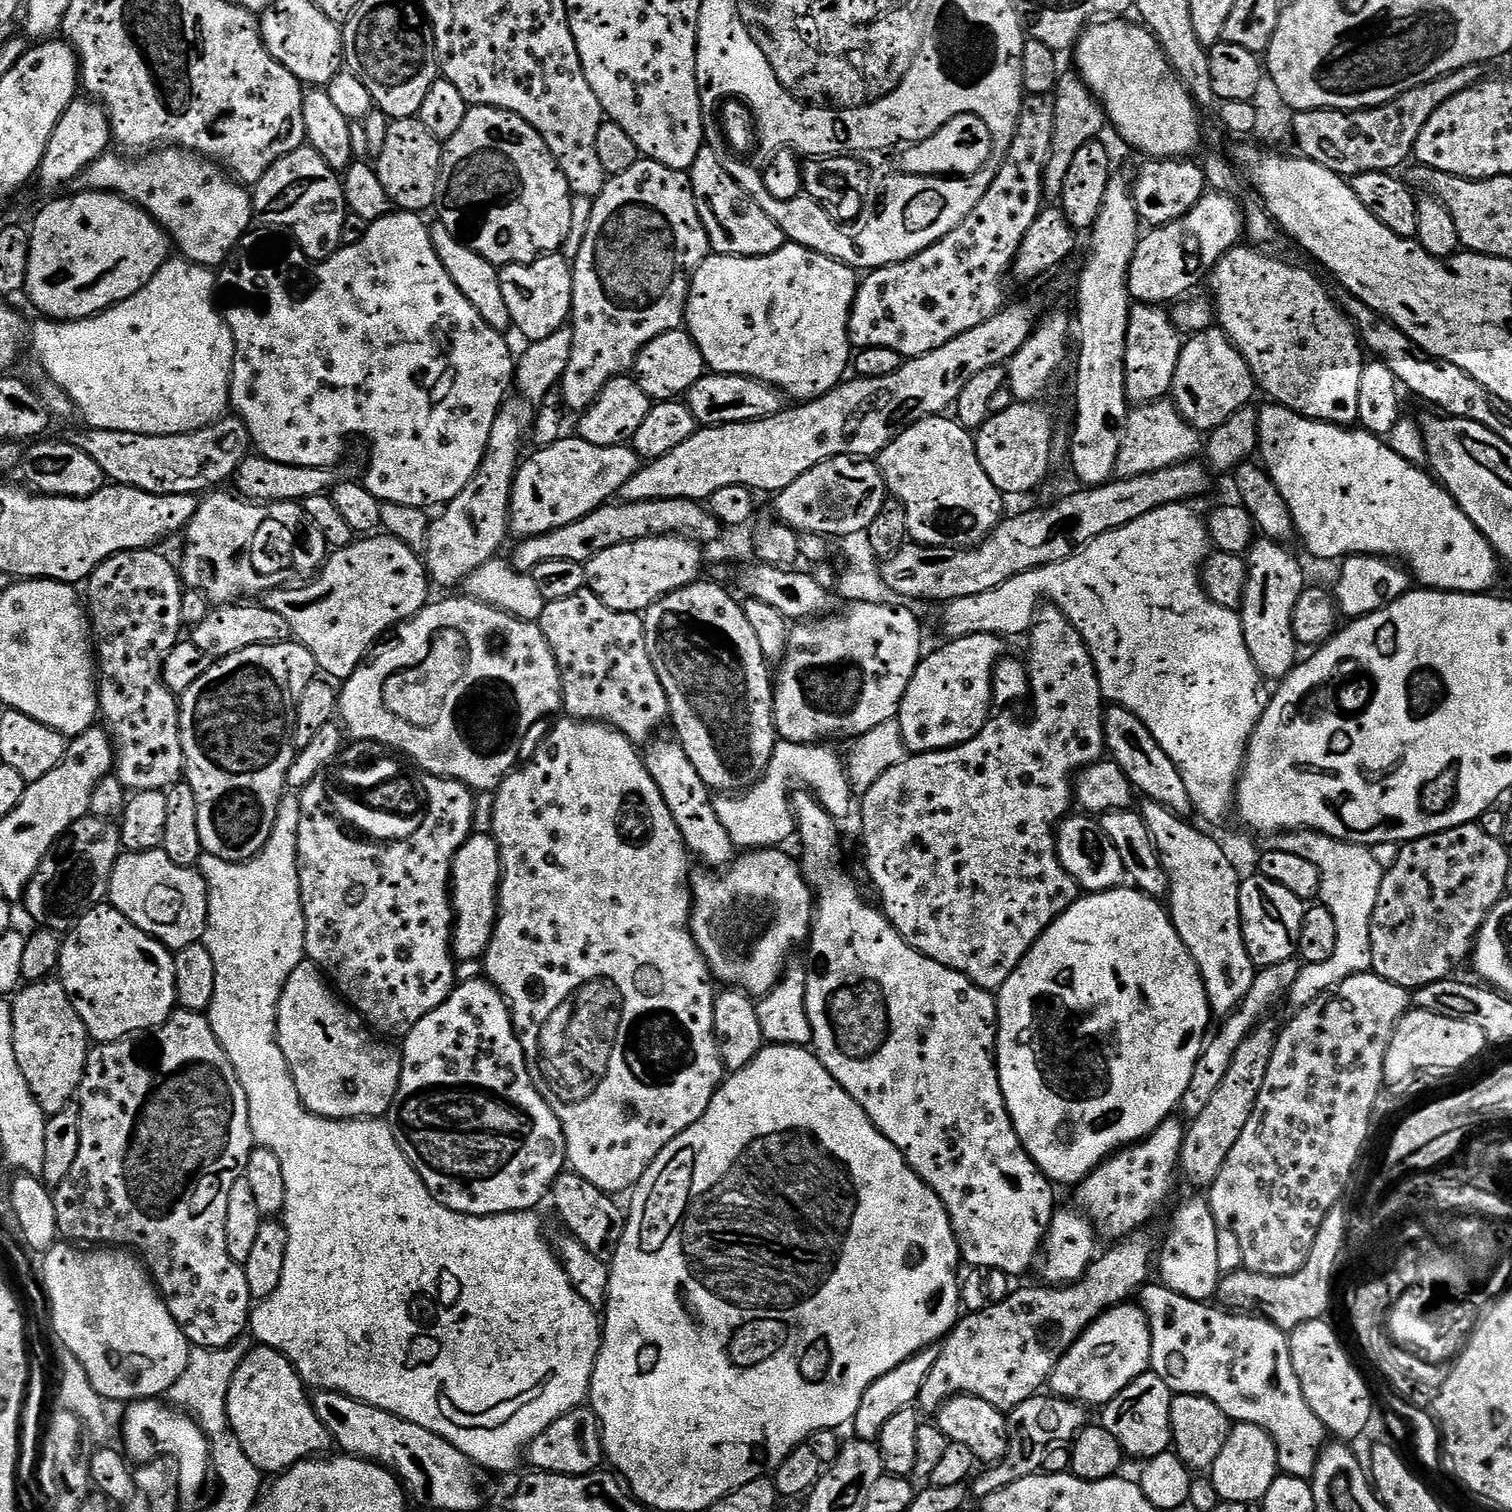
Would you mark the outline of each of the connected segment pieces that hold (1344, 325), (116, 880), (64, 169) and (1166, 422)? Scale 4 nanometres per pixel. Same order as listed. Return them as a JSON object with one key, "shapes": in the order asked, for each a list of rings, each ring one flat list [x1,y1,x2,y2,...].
{"shapes":[[[1237,246,1229,250,1227,256,1221,258,1216,267,1212,269,1210,285,1212,284,1211,299,1214,301,1214,316,1218,321,1218,327,1230,337,1233,346,1244,355,1248,368,1252,371,1252,378,1257,389,1260,388,1268,396,1273,396,1275,403,1282,408,1288,408,1291,412,1298,412,1308,420,1322,420,1325,424,1339,424,1352,426,1358,421,1358,382,1362,382,1362,370,1366,363,1365,353,1362,351,1362,343,1357,335,1354,321,1340,307,1339,299,1328,293,1328,288,1308,268,1295,268,1284,260,1275,260,1267,256,1267,251,1255,246]],[[163,850,125,851,116,859,107,899,134,926,169,950,197,943,208,925,208,884,196,868,174,866]],[[77,98,66,106,66,114,58,122,54,134,50,134,50,146,46,146,46,154,40,163,38,181,44,188,60,188,68,184,72,179,83,177,85,170,100,156,109,151,108,144,113,143,112,124,108,120,108,112,91,98]],[[1167,399,1133,407,1128,413,1128,425,1124,427,1124,441,1118,454,1116,476,1141,476,1147,472,1162,470,1171,464,1178,464,1181,460,1195,457,1199,444,1201,447,1202,440,1196,429,1182,419,1175,404]]]}

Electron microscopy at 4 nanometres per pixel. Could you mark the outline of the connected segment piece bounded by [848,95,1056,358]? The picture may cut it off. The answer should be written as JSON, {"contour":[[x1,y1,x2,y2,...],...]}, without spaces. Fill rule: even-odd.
{"contour":[[1025,95,1024,101,1022,102,1022,110,1015,117,1016,137,1013,138,1012,145,1007,145,1006,148,1006,162,998,170,994,182,990,182,990,190,986,190,982,202,978,202,978,206,974,206,974,210,970,210,970,214,966,214,964,221,954,230,950,230,950,234,946,234,937,244,931,244,926,250,922,250,916,256,911,256,909,260,903,260,900,264,887,264,885,268,871,269,871,271,865,275,868,277,866,277,865,280,863,277,863,279,859,281,856,289,856,297,852,303,850,322,848,323,848,340,852,343,853,349,859,350,862,348,869,348,870,346,886,346,886,350,894,350,902,358,921,356,930,350,938,350,938,346,946,346,946,342,958,338,958,334,962,334,966,330,974,330,974,326,986,322,986,318,994,318,994,314,998,314,1000,309,1005,307,1004,276,1006,280,1012,267,1012,263,1014,262,1014,258,1022,246,1022,238,1026,238,1026,230,1030,230,1030,226,1034,226,1034,218,1038,218,1038,214,1042,211,1042,205,1046,200,1044,195,1044,171,1046,170,1046,162,1052,157,1055,105,1055,95]]}

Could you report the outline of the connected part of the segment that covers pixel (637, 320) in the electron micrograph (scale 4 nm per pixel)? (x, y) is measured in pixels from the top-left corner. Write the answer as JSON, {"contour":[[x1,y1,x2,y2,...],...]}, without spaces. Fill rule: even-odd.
{"contour":[[641,158,630,170,608,178,602,194,592,201,586,239,572,264,570,327,574,346,570,350,570,366,566,366,566,374,558,385,563,403,569,409,583,413,611,380,635,369,638,354,648,343,662,334,677,331,684,324,692,276,709,255,708,235,698,218,687,171]]}

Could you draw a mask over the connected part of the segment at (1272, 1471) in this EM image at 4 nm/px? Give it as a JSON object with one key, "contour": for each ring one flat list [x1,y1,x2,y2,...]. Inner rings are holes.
{"contour":[[1237,1423,1233,1427,1232,1433,1226,1438,1226,1446,1222,1446,1222,1454,1218,1454,1210,1469,1210,1479,1214,1482,1221,1500,1251,1504,1263,1501,1266,1490,1270,1490,1277,1475,1274,1442,1270,1434,1266,1434,1266,1430,1253,1424]]}

